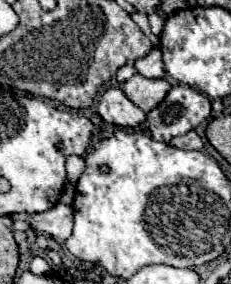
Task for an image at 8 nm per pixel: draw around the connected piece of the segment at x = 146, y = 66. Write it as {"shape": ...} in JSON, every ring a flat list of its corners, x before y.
{"shape":[[154,47,148,55,140,57,134,67,138,69,140,75,144,77,150,77,150,79,158,79,158,77,164,77,164,69,162,69,162,55,160,51]]}

